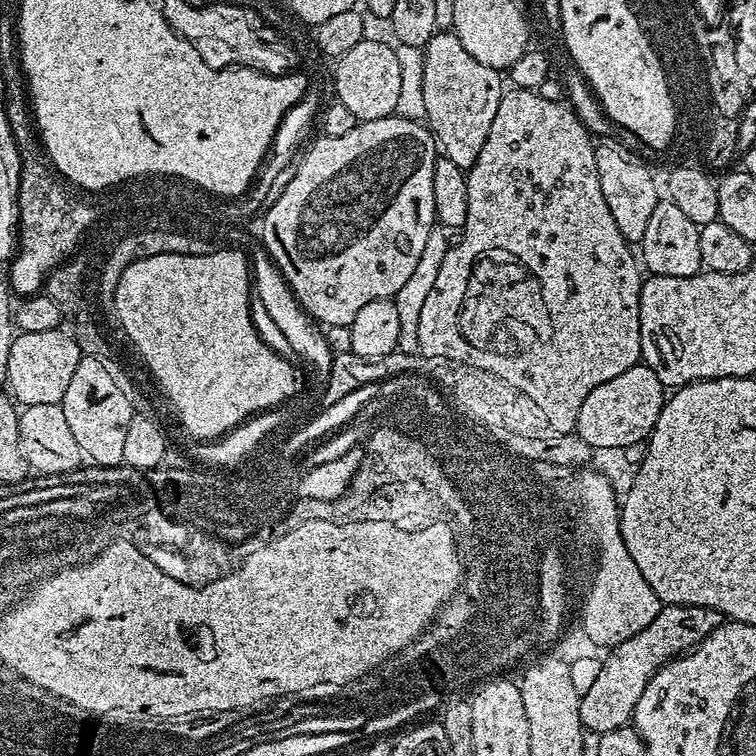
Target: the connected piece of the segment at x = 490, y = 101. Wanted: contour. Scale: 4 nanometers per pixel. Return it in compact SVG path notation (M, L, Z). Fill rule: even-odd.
M451 30L437 31L424 48L424 93L426 94L424 120L436 137L436 143L442 149L442 154L450 158L459 168L465 170L472 168L474 162L478 162L478 154L482 154L482 146L486 146L494 114L498 114L498 106L506 91L506 85L500 81L500 76L501 73L497 69L478 62L478 58L474 58L474 54L470 54L466 46L462 46L456 33Z

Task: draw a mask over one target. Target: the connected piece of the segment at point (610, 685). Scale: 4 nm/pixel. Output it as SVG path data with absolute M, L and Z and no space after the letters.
M669 604L661 607L658 618L654 618L646 630L609 649L598 674L592 677L590 690L586 690L580 697L580 723L589 733L595 734L618 730L627 725L635 717L642 690L646 690L650 678L654 678L657 670L669 660L675 660L677 656L699 646L721 623L720 612L706 606Z

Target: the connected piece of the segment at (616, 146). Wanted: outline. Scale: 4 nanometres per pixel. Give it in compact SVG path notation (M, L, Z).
M608 140L605 144L602 142L596 144L596 161L598 162L598 176L600 181L602 182L602 192L606 194L606 204L610 206L610 212L614 214L614 220L618 222L618 228L622 230L622 234L628 239L629 242L639 242L639 240L644 237L646 234L646 226L650 222L650 216L654 214L654 206L660 201L662 198L662 192L656 189L656 180L652 177L652 172L649 165L646 163L645 159L640 156L639 151L631 150L627 148L624 144L619 144L616 140Z

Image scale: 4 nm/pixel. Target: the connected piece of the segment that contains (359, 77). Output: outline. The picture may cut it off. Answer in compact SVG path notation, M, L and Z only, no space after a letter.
M365 39L358 42L354 50L339 57L335 64L335 99L352 111L357 121L386 118L395 113L398 106L398 93L402 86L402 69L398 66L398 54L395 47Z

